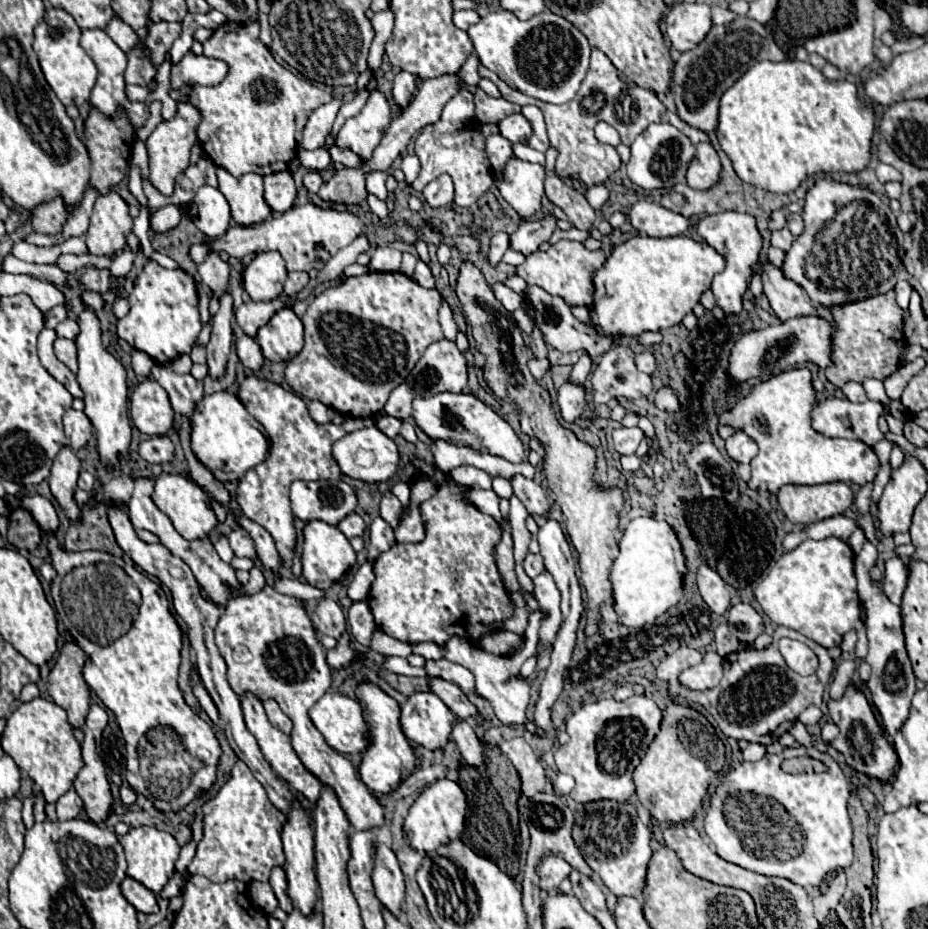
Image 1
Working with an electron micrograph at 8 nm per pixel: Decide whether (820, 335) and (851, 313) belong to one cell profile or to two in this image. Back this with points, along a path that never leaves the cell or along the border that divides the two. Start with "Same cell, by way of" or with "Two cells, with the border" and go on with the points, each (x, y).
Two cells, with the border (816, 314), (818, 316), (823, 316), (823, 319), (827, 319), (827, 321), (831, 323), (832, 327), (831, 359), (833, 365), (825, 369)

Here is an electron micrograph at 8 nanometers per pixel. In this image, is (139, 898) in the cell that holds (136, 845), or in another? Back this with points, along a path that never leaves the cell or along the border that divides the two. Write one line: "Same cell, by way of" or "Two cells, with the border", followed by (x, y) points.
Two cells, with the border (127, 875), (131, 876), (131, 879), (138, 880), (139, 883), (144, 884), (144, 886), (146, 886), (148, 890), (151, 890), (157, 896)

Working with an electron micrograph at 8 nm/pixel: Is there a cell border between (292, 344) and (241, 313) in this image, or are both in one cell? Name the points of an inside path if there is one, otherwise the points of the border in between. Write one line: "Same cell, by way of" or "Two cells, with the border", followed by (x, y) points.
Two cells, with the border (255, 338), (258, 330), (264, 324), (267, 324), (279, 309), (285, 307)

